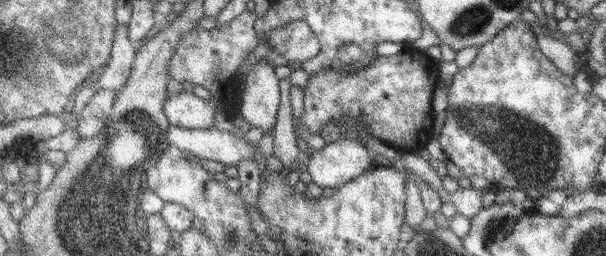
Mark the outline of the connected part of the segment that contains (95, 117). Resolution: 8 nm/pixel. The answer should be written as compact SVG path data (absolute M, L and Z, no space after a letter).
M97 89L76 116L75 131L79 140L86 141L105 126L110 114L116 90Z

